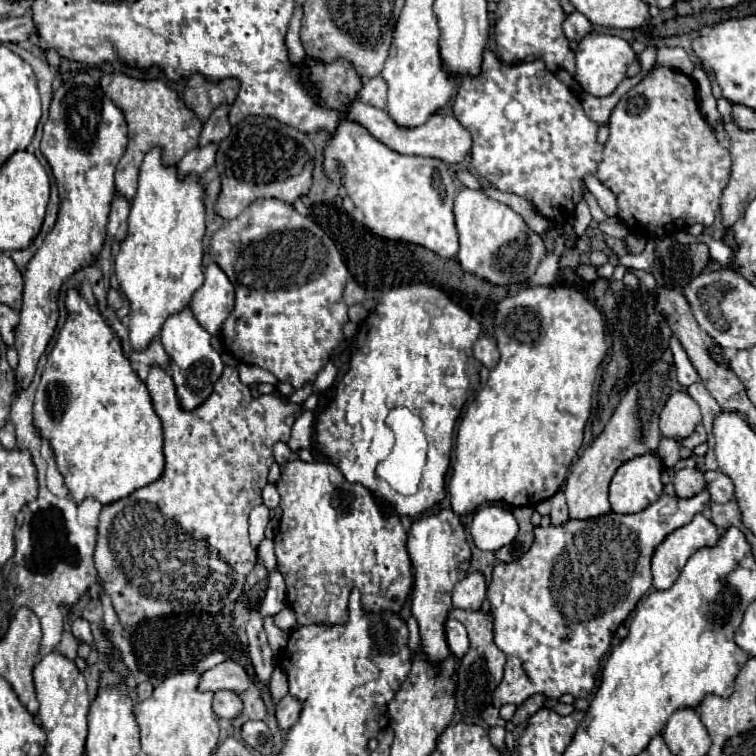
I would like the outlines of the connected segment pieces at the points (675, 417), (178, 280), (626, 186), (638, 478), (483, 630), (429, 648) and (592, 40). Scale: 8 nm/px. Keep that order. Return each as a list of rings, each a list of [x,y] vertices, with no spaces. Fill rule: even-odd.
[[[674,392],[660,414],[660,432],[668,438],[686,438],[700,424],[700,406],[688,392]]]
[[[152,148],[140,166],[138,192],[130,206],[128,218],[128,238],[120,244],[120,252],[116,256],[116,278],[120,282],[120,290],[130,302],[130,344],[136,352],[148,348],[148,344],[158,338],[158,332],[168,316],[178,314],[188,308],[192,294],[204,282],[204,266],[202,266],[202,236],[204,236],[204,190],[200,188],[200,180],[196,176],[188,176],[184,180],[178,178],[176,168],[166,168],[160,160],[160,150]]]
[[[654,68],[620,98],[612,110],[608,128],[610,136],[594,176],[616,194],[618,216],[632,234],[662,238],[698,222],[706,228],[714,222],[722,190],[730,178],[730,152],[716,140],[712,128],[702,118],[696,84],[690,76],[670,68]]]
[[[656,452],[624,462],[610,482],[612,512],[634,514],[652,504],[662,492],[662,470],[664,464]]]
[[[452,610],[450,618],[462,622],[468,630],[470,636],[470,652],[460,660],[458,666],[458,676],[456,676],[456,708],[460,710],[462,716],[470,718],[470,716],[478,716],[480,712],[484,712],[492,702],[492,692],[496,690],[496,686],[502,682],[502,674],[504,674],[504,664],[506,664],[506,656],[502,654],[502,650],[498,650],[498,646],[492,640],[492,616],[490,612],[466,612],[466,610]]]
[[[440,510],[434,516],[424,516],[412,522],[408,532],[408,554],[414,566],[414,588],[412,588],[412,616],[418,622],[422,652],[430,664],[440,666],[448,656],[450,648],[446,646],[446,634],[442,630],[442,622],[446,622],[448,612],[452,610],[452,588],[460,582],[470,568],[472,552],[466,542],[464,526],[460,516],[452,510]]]
[[[588,34],[580,40],[576,50],[576,80],[584,92],[592,96],[610,96],[616,86],[624,80],[626,68],[636,58],[632,46],[619,36],[610,34]]]

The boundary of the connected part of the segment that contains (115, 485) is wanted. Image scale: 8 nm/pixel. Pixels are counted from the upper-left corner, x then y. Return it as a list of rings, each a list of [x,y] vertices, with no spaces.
[[[78,290],[68,292],[66,306],[68,320],[60,330],[52,352],[48,354],[48,362],[34,398],[34,428],[38,430],[40,438],[48,440],[52,446],[56,466],[74,502],[94,498],[100,504],[112,504],[162,476],[162,424],[152,408],[144,382],[132,372],[132,366],[124,356],[120,340],[112,332],[110,324],[100,316],[100,312],[86,304]]]

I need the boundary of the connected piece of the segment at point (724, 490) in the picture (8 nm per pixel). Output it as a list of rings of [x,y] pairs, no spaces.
[[[706,470],[704,476],[708,482],[708,492],[710,492],[712,502],[724,504],[734,498],[734,484],[730,482],[726,474],[722,474],[720,470]]]

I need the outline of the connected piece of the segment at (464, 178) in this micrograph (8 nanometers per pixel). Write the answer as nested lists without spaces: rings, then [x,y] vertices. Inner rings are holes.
[[[458,170],[456,174],[458,174],[458,180],[460,180],[464,186],[474,188],[474,190],[480,190],[480,180],[478,180],[474,174],[470,174],[468,170]]]

